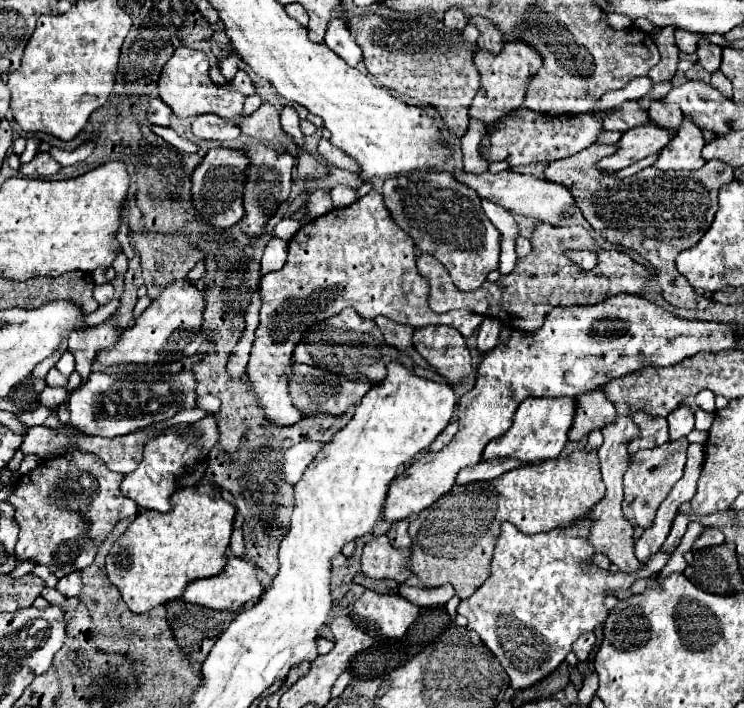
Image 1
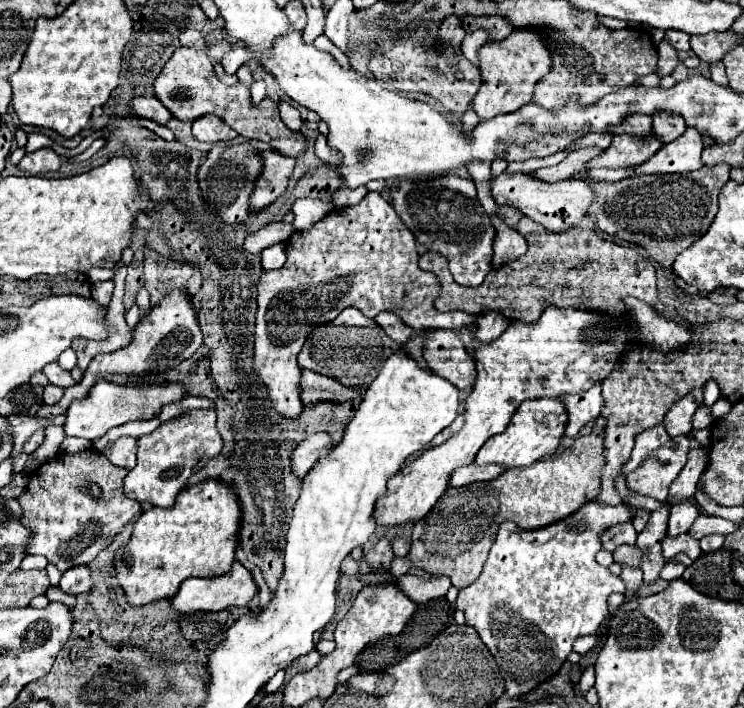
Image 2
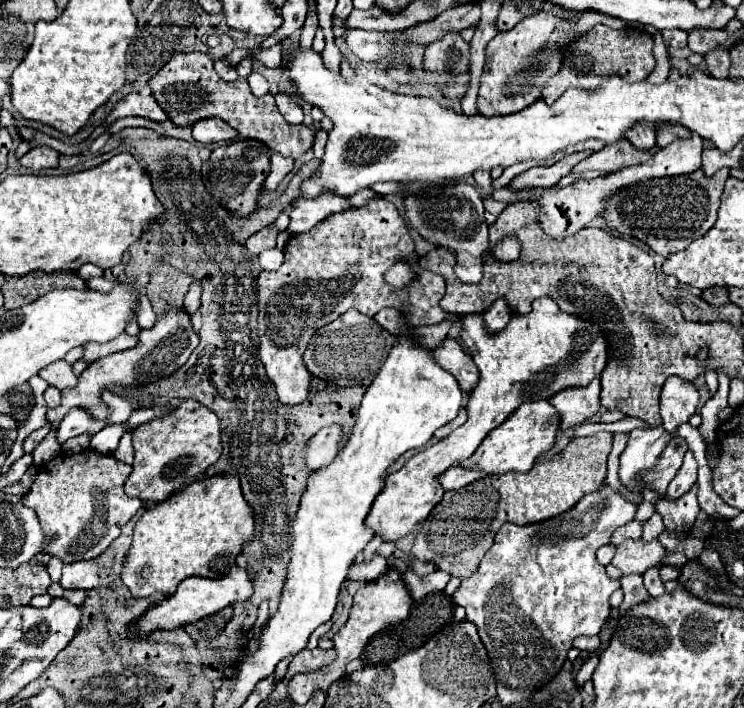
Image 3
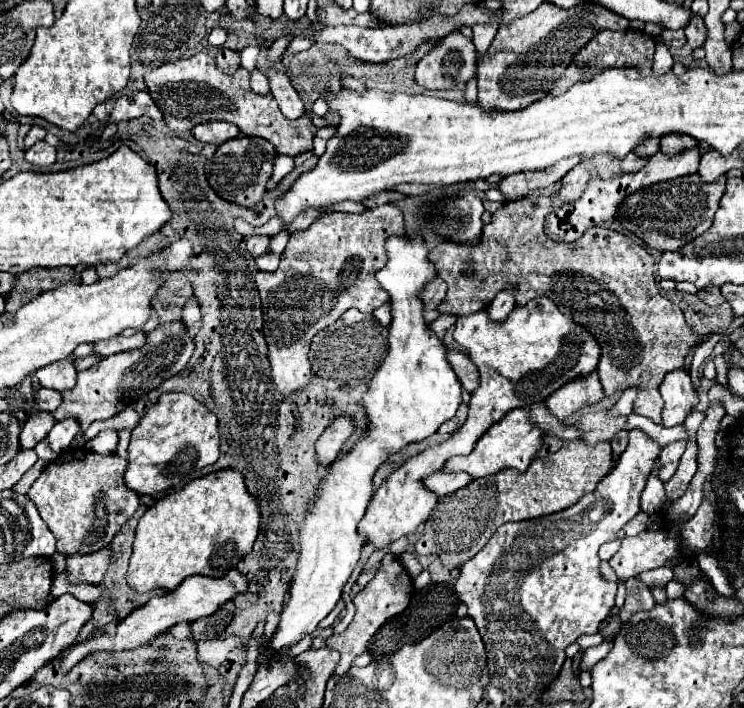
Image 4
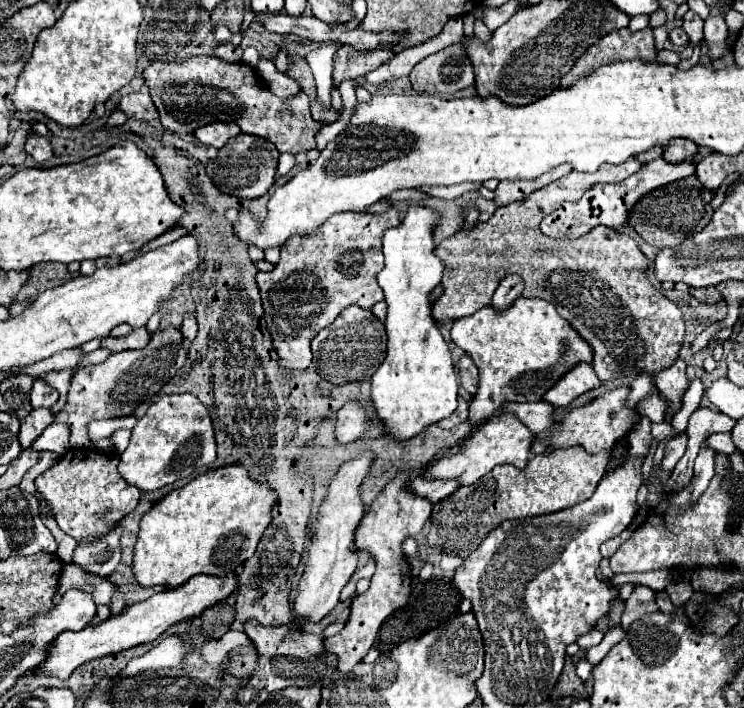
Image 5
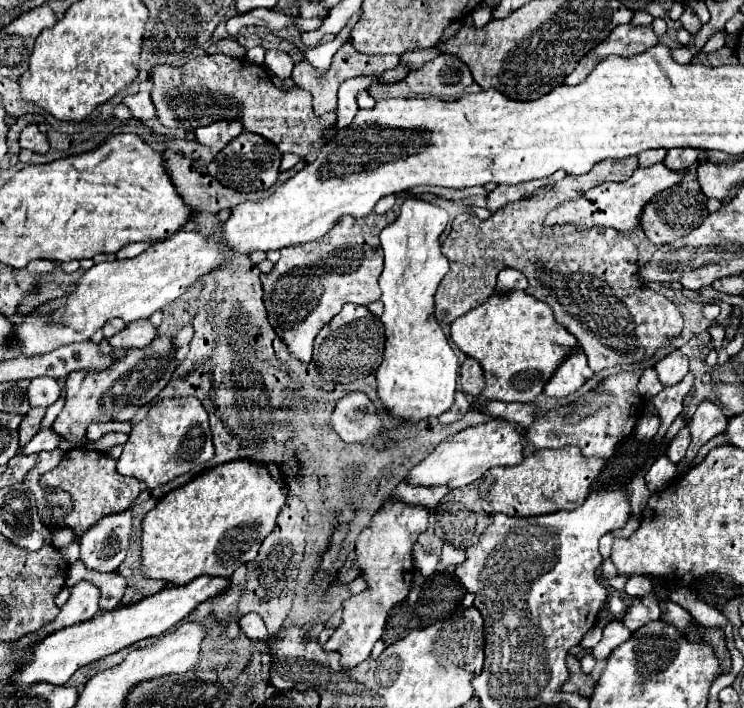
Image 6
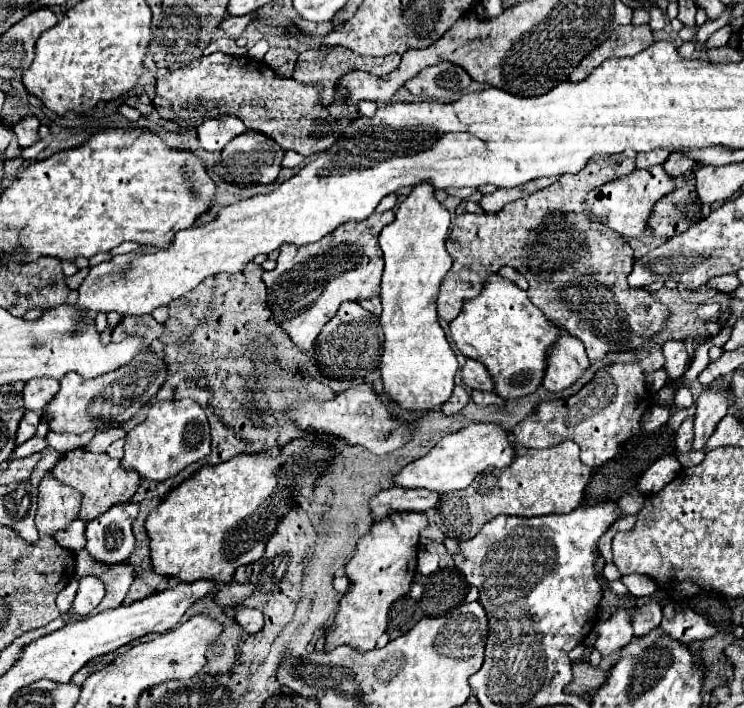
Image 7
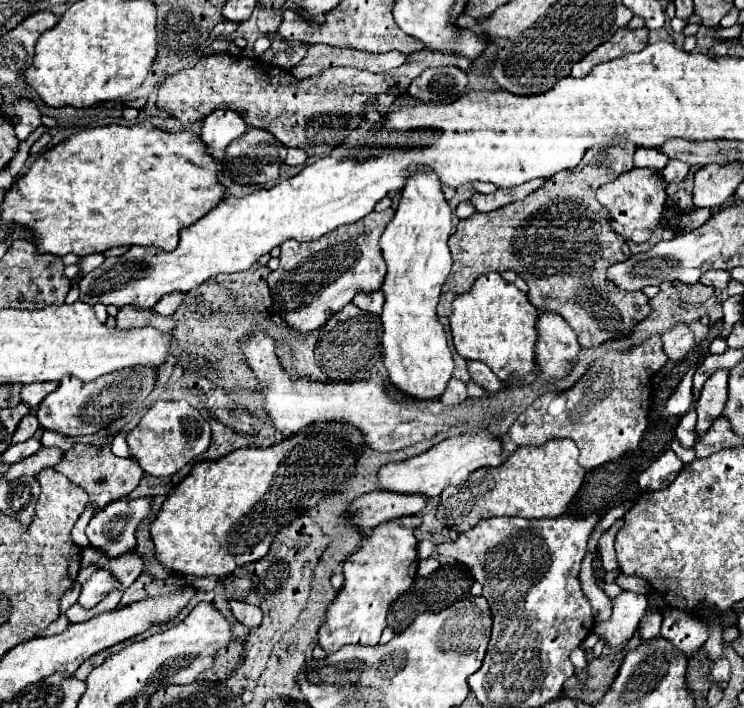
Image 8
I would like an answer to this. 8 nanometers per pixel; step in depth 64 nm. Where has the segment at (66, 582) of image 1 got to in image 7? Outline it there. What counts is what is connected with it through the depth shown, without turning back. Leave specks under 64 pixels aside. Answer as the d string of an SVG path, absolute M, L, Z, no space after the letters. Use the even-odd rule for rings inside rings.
M138 502L116 504L86 524L86 550L94 560L104 564L118 564L132 554L132 524L138 516L138 510Z

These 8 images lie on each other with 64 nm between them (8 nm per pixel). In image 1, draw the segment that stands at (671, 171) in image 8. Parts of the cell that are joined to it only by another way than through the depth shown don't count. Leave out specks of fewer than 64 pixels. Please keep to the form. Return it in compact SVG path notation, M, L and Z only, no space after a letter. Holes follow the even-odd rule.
M654 102L648 110L648 116L650 120L660 126L660 128L666 128L670 132L676 134L676 130L682 126L682 112L678 106L662 106L658 102ZM658 116L658 118L656 118Z

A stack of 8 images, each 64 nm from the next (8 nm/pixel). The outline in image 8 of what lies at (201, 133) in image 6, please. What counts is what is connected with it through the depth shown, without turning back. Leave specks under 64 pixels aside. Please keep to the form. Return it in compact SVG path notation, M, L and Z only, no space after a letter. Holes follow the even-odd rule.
M220 108L206 116L200 136L208 148L228 148L230 142L242 136L246 130L248 126L242 116L238 116L238 112Z

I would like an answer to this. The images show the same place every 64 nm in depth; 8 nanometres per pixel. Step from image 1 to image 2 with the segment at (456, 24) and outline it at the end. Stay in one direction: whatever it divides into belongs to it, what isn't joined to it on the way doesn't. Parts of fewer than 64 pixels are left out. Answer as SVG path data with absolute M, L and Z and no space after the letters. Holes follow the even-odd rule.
M456 16L446 18L446 22L442 22L438 36L442 36L442 44L458 44L458 48L462 48L462 40L464 40L464 30L462 24Z

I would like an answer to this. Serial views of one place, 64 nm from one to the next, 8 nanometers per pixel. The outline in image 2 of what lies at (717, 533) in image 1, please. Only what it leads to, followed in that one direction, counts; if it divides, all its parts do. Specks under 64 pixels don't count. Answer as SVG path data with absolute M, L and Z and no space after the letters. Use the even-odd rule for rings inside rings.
M713 534L703 537L700 542L700 548L703 552L711 552L719 550L723 547L725 536L720 534ZM724 539L724 540L723 540Z

